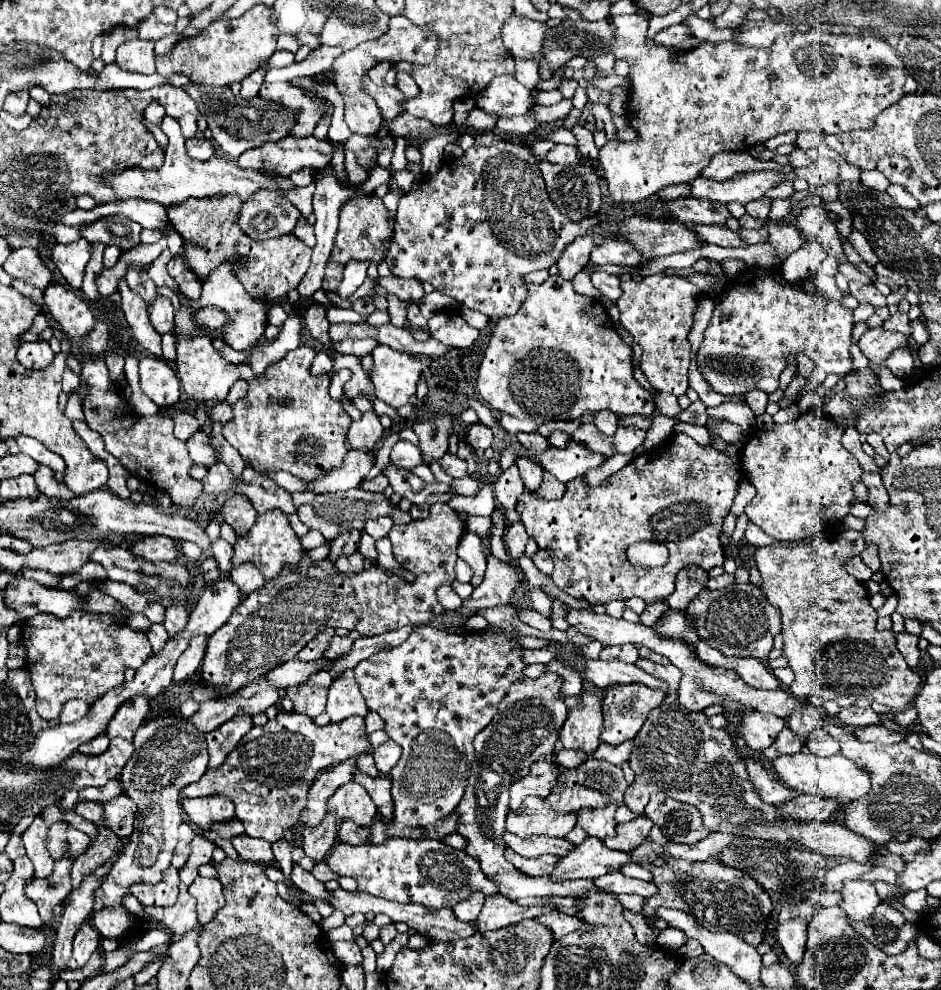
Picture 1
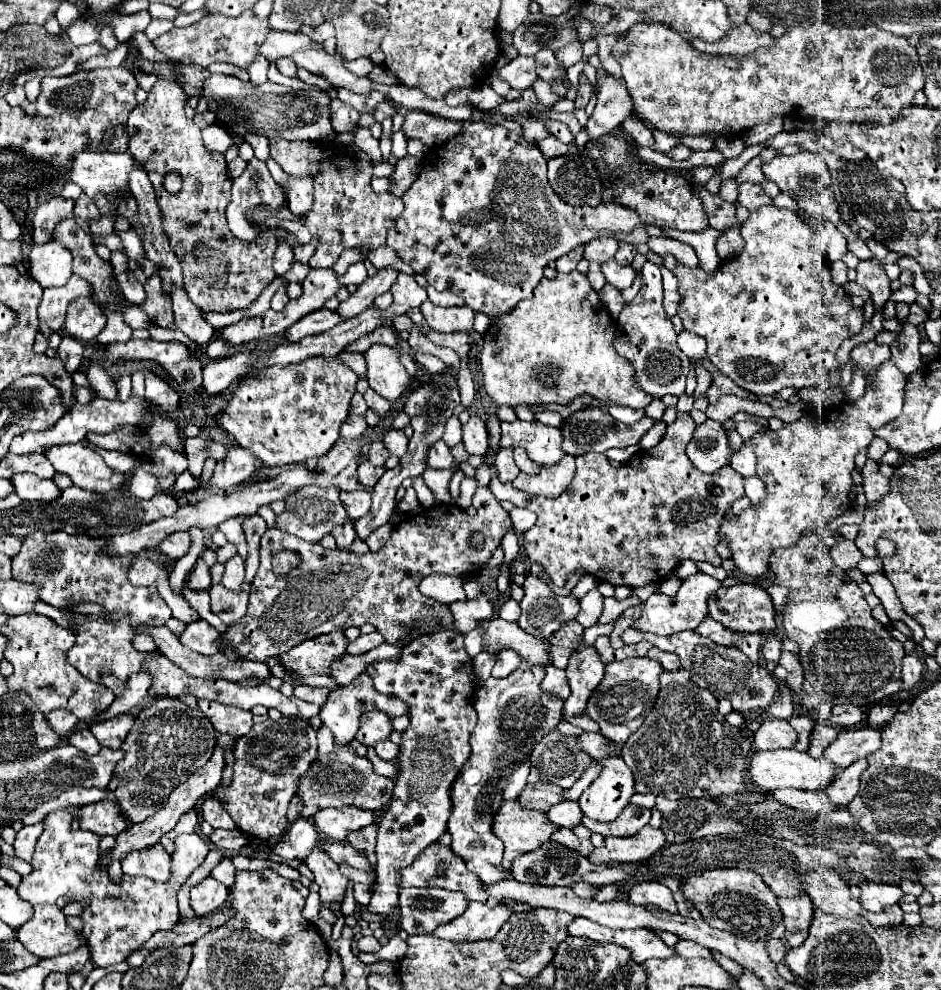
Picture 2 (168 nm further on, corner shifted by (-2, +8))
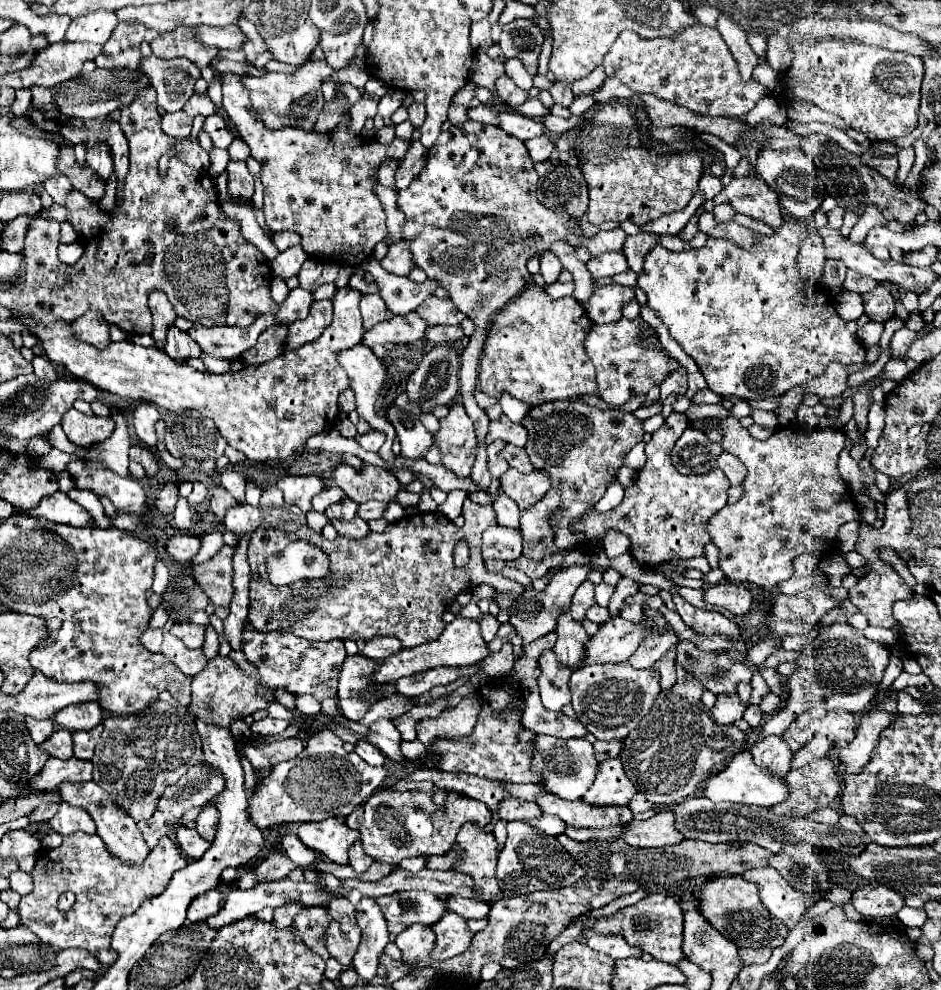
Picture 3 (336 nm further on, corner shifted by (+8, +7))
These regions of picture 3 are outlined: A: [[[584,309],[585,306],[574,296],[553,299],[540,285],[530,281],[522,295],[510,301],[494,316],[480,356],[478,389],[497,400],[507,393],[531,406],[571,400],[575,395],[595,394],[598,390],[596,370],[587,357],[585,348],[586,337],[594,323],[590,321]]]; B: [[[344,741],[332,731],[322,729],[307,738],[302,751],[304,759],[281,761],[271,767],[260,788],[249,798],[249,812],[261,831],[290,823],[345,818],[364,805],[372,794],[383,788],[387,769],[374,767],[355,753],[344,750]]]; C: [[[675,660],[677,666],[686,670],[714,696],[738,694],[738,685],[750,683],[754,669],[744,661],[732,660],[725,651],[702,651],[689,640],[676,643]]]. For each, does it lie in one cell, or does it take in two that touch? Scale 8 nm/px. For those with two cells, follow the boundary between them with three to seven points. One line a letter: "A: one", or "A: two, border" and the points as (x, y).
A: one
B: one
C: one

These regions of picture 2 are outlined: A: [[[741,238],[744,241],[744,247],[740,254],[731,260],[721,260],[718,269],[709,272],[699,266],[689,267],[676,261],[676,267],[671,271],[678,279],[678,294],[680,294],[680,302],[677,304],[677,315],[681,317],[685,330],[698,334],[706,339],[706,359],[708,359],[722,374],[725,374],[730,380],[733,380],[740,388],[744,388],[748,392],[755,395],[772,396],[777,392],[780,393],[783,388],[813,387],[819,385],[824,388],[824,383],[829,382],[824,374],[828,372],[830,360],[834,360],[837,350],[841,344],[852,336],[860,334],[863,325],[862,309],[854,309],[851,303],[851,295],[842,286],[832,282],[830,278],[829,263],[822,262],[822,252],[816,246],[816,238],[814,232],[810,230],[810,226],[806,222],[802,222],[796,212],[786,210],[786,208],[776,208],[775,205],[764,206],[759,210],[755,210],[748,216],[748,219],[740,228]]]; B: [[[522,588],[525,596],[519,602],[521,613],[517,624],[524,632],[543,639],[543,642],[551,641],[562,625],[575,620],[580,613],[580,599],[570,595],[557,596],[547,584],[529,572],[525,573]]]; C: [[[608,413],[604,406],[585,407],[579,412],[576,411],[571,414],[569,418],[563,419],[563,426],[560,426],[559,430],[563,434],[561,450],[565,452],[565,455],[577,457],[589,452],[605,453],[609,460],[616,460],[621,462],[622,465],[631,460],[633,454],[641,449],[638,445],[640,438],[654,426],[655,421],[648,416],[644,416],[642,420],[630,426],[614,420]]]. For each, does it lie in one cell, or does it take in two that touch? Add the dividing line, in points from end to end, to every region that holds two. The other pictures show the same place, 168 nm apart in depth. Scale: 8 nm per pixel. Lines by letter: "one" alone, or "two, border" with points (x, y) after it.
A: one
B: one
C: two, border (637, 445), (612, 447), (604, 452)

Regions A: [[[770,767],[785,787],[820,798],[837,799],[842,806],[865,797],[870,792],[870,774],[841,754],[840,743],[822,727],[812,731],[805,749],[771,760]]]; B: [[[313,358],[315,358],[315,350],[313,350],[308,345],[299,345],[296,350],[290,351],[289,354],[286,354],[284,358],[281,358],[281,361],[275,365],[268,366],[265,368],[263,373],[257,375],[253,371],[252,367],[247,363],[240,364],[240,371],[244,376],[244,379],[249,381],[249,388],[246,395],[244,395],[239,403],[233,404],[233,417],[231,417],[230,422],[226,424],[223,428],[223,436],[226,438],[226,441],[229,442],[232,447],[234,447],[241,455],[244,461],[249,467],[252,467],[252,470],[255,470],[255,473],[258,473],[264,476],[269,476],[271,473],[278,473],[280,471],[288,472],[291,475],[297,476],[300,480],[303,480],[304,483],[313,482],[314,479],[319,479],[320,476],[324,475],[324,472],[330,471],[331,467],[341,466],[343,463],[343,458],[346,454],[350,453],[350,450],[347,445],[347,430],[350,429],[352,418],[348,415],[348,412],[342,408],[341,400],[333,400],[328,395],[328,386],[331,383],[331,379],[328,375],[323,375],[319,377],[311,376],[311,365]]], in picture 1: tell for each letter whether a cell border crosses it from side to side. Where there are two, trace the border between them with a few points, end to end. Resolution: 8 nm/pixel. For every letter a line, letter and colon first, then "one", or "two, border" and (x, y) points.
A: two, border (806, 748), (822, 756), (840, 753)
B: one

